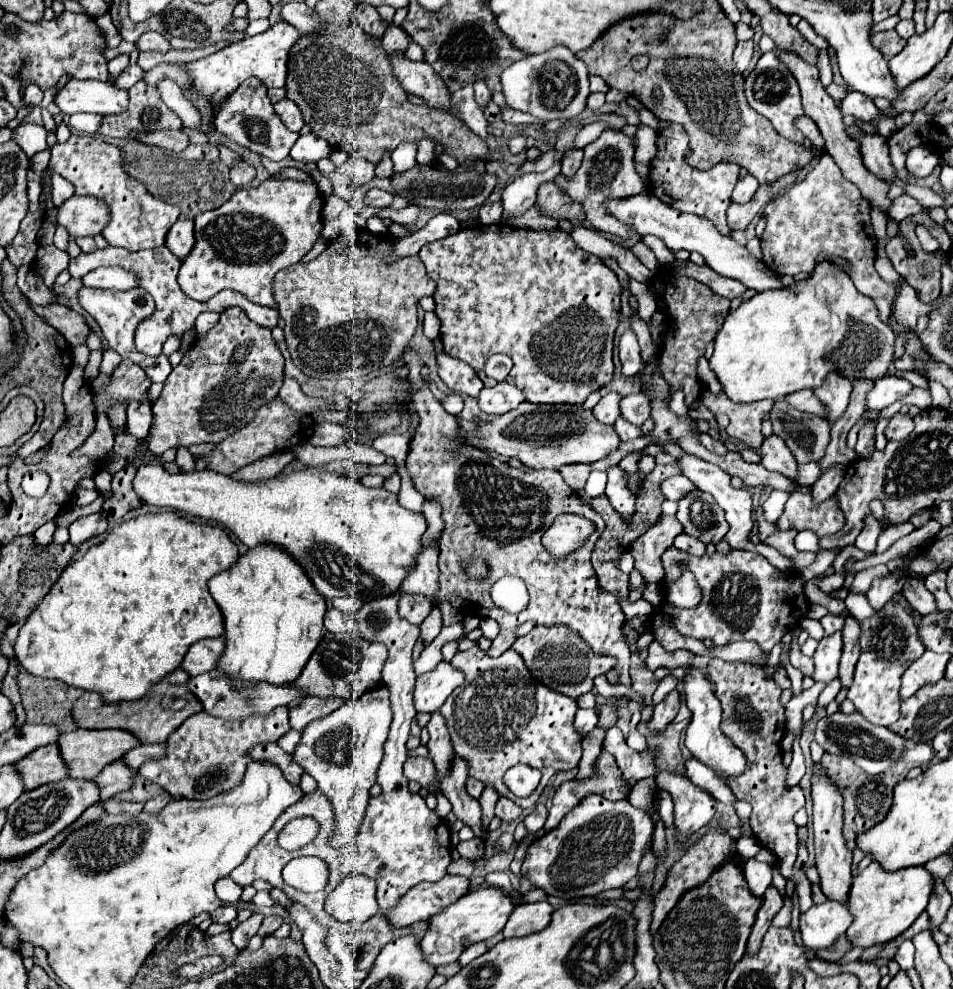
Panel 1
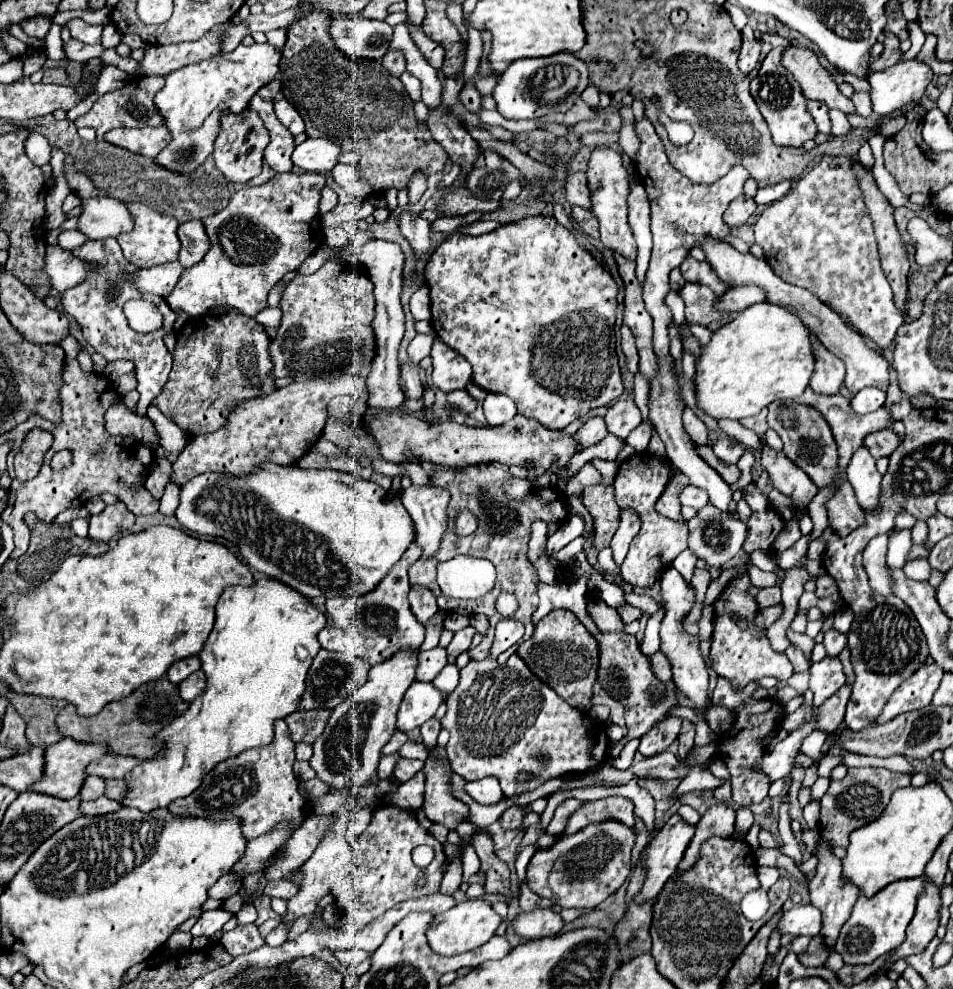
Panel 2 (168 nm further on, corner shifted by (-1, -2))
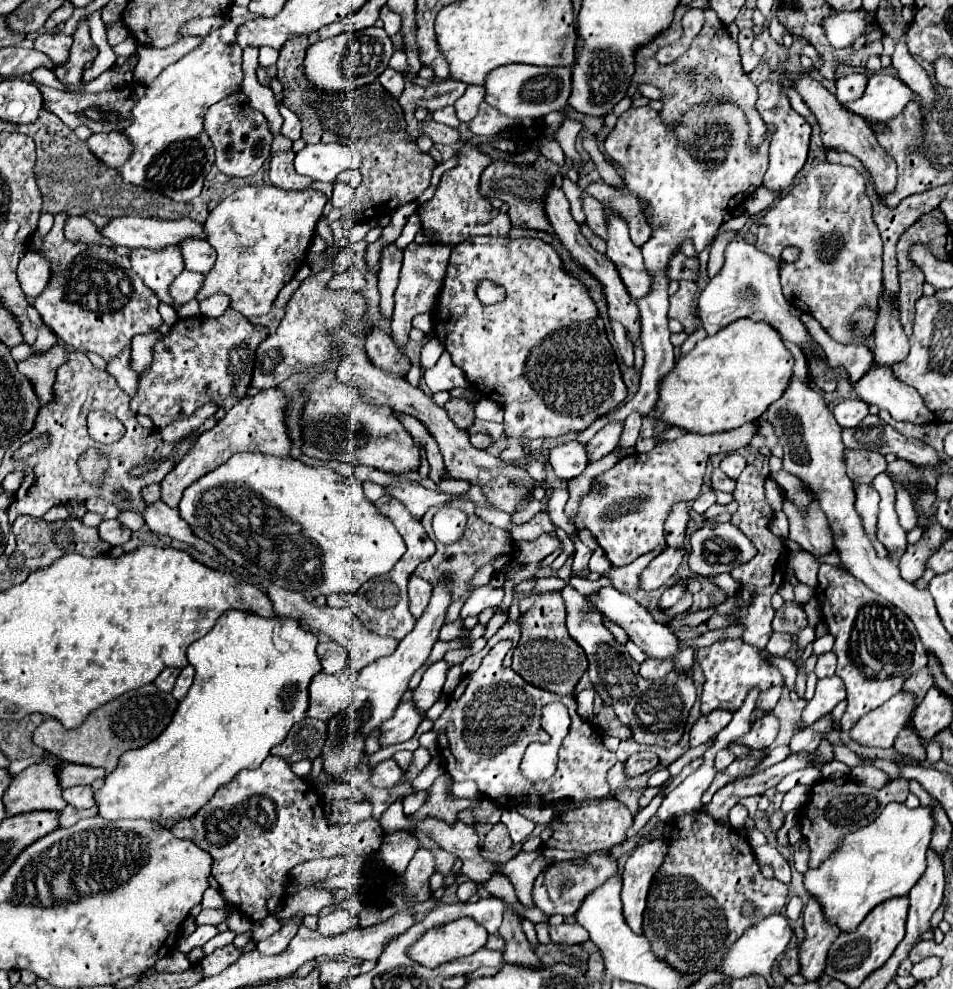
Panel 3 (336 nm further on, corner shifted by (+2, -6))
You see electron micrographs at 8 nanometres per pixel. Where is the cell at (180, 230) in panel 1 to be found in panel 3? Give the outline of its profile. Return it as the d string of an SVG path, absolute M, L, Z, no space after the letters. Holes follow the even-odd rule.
M185 240L181 244L181 252L183 252L183 258L185 258L185 268L191 270L191 272L209 272L215 264L215 248L207 242L207 240Z

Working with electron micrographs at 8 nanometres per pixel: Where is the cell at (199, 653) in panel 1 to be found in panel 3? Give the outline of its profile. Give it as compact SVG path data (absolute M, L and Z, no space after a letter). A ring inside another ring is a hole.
M165 668L165 670L157 676L155 686L161 688L161 692L171 692L171 688L173 688L173 684L175 684L179 672L181 672L179 668Z

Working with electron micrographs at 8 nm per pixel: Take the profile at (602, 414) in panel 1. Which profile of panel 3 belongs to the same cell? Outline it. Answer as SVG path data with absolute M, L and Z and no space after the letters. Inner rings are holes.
M565 442L557 448L553 448L549 454L549 464L551 464L557 478L561 478L561 480L577 478L587 466L585 444Z

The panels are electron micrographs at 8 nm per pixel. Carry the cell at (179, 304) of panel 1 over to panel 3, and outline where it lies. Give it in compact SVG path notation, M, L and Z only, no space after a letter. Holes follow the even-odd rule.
M35 250L25 252L25 256L19 260L17 280L27 298L35 298L37 292L41 292L49 282L49 276L51 276L49 262Z

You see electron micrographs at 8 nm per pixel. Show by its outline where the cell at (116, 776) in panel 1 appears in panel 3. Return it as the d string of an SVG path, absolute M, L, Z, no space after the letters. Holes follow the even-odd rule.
M73 786L63 790L63 800L75 808L91 808L93 802L93 790L91 786Z

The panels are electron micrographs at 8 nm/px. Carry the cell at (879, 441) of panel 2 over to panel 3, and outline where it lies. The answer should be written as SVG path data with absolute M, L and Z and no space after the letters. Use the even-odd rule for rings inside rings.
M845 448L845 466L853 484L871 484L877 474L885 472L887 460L877 452Z

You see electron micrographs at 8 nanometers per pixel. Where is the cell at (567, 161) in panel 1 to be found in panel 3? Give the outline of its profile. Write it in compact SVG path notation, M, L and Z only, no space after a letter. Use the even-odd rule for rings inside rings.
M583 194L583 210L585 210L585 216L587 216L587 226L599 236L599 238L605 238L607 232L605 232L605 212L603 212L603 206L597 204L597 200L589 194Z

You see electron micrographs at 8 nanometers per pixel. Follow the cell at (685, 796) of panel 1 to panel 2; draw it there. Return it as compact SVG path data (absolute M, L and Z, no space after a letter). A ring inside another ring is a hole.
M678 814L670 816L666 826L654 836L652 844L642 854L648 876L640 892L642 896L638 896L636 902L646 902L662 890L668 878L676 872L676 866L680 864L694 832L696 832L694 824L688 824Z

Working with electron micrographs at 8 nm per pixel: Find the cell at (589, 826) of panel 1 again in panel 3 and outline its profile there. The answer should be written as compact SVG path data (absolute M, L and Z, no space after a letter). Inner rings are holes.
M595 852L593 858L583 860L583 862L557 862L557 864L551 864L551 866L545 868L545 872L541 872L535 878L535 886L533 886L533 896L535 898L533 898L533 902L547 916L553 916L553 914L573 916L577 912L577 908L581 906L583 898L591 890L601 886L615 872L617 872L617 860L611 858L607 852Z

